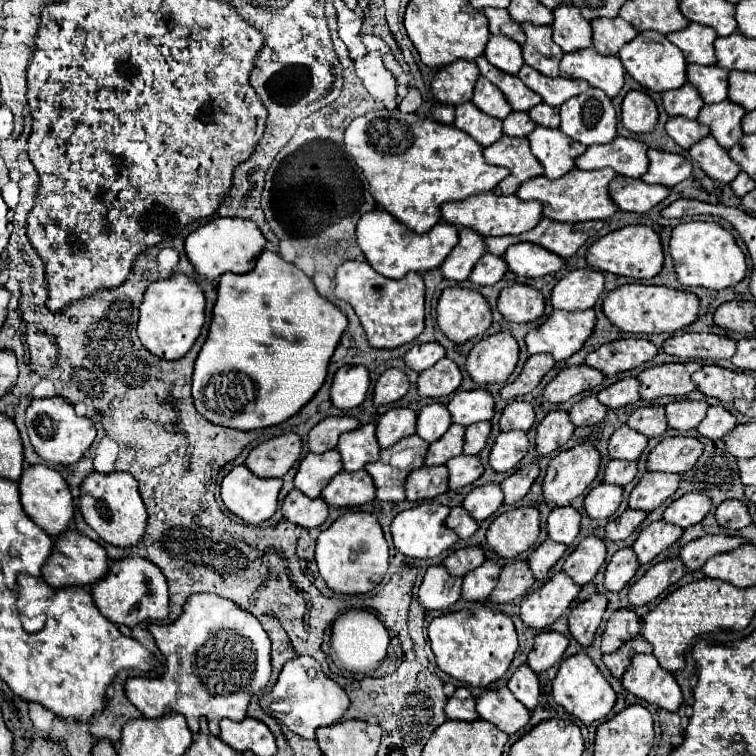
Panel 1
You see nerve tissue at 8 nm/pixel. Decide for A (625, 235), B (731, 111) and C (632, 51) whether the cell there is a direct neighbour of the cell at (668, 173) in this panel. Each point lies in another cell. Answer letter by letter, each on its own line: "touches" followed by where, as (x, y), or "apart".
A: apart
B: apart
C: apart

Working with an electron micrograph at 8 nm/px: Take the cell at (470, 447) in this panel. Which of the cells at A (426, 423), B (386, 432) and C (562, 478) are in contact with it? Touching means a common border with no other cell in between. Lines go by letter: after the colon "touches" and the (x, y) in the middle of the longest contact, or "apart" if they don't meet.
A: apart
B: apart
C: apart

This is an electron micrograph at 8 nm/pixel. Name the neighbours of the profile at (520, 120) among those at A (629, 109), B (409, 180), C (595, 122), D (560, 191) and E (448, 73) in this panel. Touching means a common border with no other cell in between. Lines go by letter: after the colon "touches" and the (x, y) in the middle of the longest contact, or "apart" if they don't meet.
A: apart
B: apart
C: apart
D: apart
E: apart

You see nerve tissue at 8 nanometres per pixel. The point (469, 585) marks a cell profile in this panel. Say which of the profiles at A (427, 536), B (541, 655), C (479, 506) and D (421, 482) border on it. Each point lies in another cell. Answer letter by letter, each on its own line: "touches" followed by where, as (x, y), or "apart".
A: apart
B: apart
C: apart
D: apart

